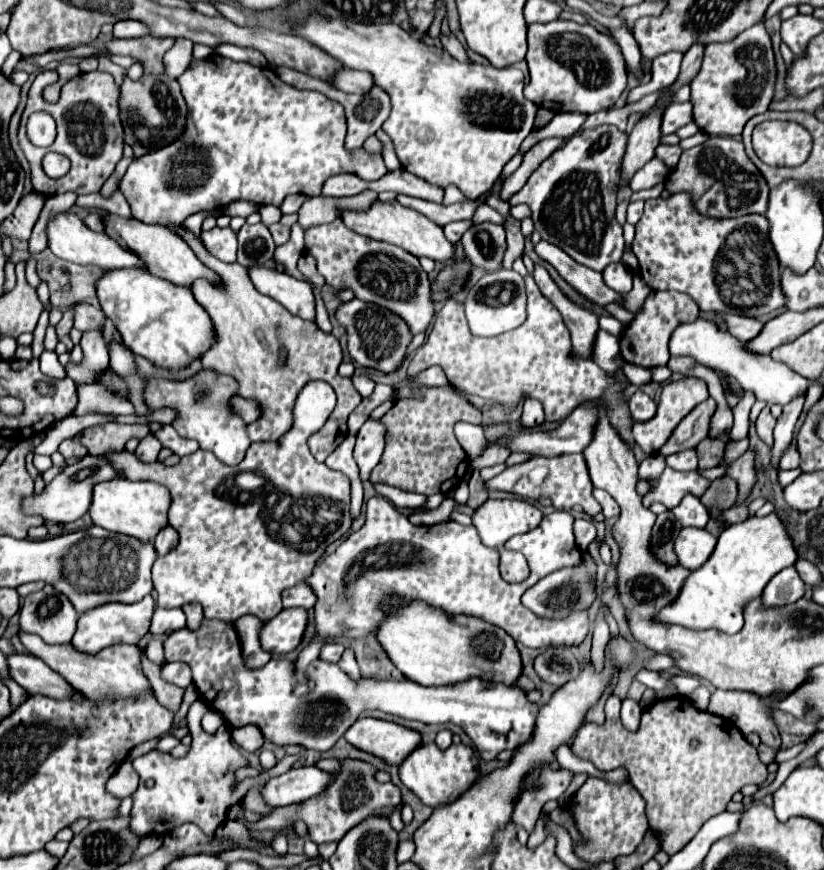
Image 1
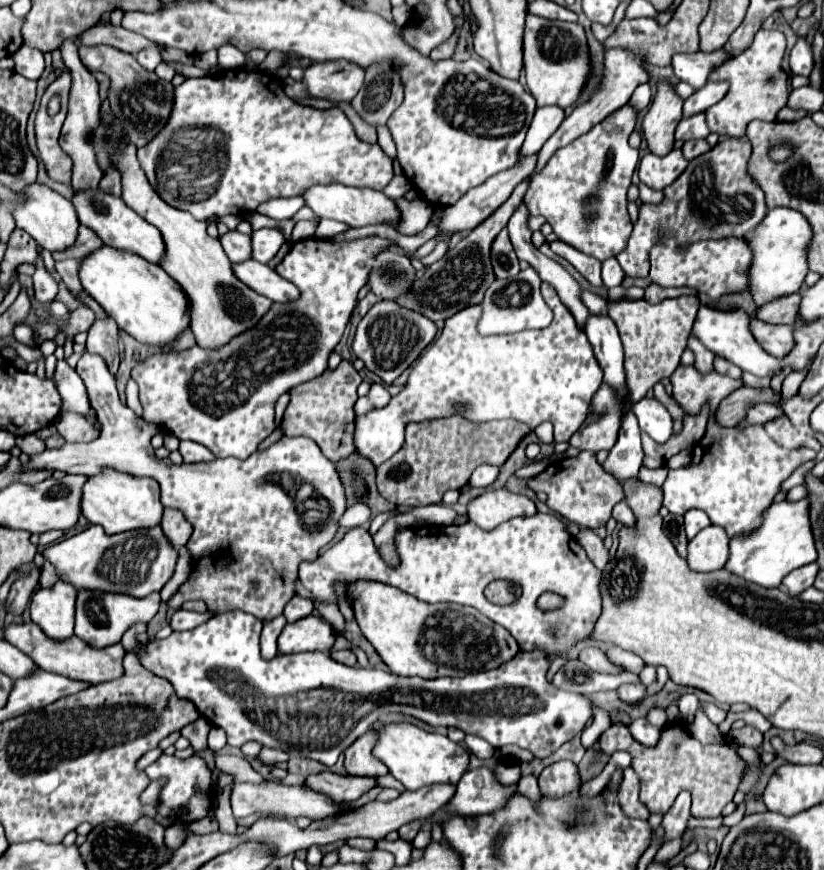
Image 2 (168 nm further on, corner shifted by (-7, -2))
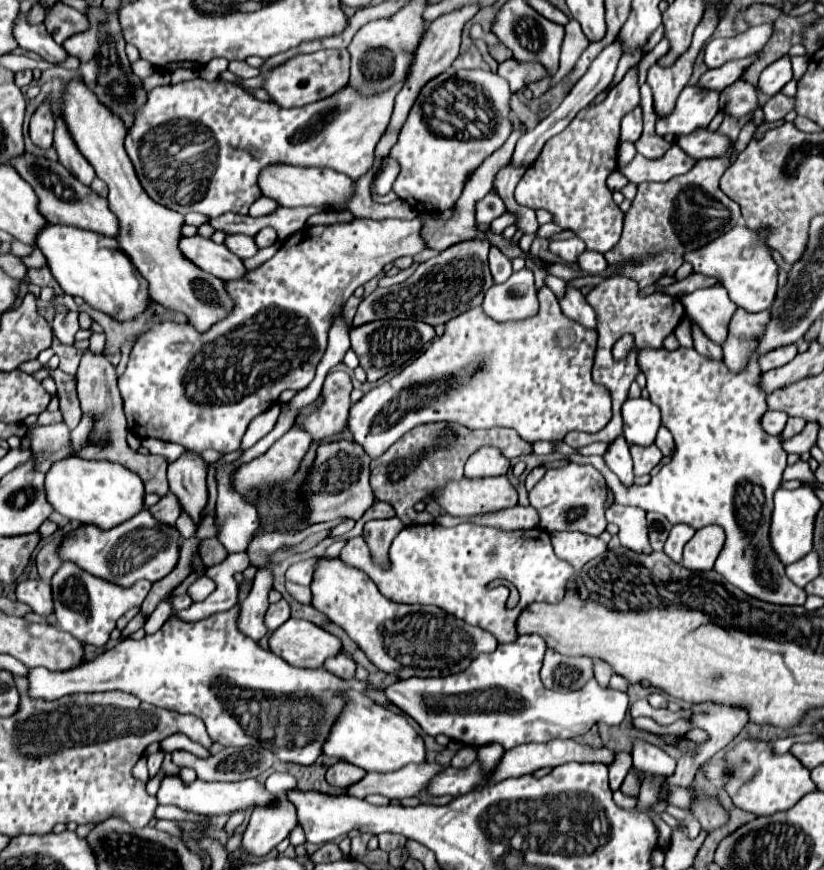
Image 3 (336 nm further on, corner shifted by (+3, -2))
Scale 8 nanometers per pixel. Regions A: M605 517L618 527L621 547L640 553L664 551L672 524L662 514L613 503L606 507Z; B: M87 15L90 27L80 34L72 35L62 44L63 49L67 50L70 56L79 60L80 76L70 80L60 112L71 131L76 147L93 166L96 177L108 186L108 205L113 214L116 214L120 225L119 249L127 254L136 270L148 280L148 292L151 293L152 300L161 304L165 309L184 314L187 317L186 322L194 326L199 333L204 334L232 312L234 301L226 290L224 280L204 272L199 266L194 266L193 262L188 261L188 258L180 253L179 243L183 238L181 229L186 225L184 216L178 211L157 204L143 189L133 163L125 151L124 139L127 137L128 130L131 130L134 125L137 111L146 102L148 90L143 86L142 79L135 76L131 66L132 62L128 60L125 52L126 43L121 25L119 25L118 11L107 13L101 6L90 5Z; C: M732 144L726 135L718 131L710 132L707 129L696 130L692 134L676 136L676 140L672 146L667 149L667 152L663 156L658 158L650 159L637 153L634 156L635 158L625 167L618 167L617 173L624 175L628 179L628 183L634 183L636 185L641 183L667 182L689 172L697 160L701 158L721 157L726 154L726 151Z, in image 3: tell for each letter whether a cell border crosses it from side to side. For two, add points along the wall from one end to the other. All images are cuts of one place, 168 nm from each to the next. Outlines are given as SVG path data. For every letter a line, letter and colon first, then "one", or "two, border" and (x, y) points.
A: two, border (648, 513), (645, 519), (648, 542), (652, 550)
B: two, border (81, 76), (82, 82), (86, 87), (102, 105), (122, 121), (127, 131)
C: two, border (674, 143), (685, 152), (696, 160)

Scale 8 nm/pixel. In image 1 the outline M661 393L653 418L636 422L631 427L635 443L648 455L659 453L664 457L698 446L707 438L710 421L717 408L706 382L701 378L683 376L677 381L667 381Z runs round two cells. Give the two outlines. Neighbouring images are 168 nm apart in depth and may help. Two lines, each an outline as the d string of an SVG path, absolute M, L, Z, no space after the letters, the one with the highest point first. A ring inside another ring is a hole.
M685 377L677 379L677 381L667 381L662 386L659 403L657 403L656 414L650 420L644 422L636 422L631 427L631 435L635 440L635 443L641 446L644 453L658 454L658 450L665 444L665 440L668 440L670 433L678 426L686 415L689 415L690 411L696 407L697 404L701 404L710 396L709 388L706 382L697 377Z
M711 396L701 404L697 404L689 415L686 415L673 429L658 453L667 457L670 454L698 446L702 440L707 438L710 421L717 408L716 406L716 401Z

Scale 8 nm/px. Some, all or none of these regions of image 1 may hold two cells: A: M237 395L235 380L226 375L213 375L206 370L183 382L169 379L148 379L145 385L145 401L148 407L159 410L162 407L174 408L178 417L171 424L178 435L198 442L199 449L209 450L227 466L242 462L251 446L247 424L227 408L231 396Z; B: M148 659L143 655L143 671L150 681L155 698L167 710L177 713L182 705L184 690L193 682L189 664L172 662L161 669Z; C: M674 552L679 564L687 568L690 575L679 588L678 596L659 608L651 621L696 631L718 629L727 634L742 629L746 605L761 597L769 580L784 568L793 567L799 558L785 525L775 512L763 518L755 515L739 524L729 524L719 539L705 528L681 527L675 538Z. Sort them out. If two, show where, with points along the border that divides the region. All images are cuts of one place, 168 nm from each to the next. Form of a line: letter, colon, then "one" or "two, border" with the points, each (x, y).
A: one
B: two, border (161, 669), (160, 674), (167, 681), (184, 689)
C: two, border (718, 539), (707, 558), (696, 569), (690, 571)

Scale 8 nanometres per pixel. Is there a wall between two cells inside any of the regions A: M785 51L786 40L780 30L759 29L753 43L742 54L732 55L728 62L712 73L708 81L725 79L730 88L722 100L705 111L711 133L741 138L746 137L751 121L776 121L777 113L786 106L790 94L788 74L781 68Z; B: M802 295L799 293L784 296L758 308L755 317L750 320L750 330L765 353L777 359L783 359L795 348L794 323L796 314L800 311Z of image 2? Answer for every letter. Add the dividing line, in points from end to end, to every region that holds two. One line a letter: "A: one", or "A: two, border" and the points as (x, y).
A: one
B: two, border (753, 318), (769, 324), (790, 324), (792, 326)

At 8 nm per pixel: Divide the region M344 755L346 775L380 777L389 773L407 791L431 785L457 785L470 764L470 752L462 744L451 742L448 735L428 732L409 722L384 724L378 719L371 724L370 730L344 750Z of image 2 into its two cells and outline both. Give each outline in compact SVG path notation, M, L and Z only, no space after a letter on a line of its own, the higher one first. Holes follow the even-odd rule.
M378 719L371 724L370 730L375 733L373 757L382 762L389 769L388 773L399 780L407 791L431 785L457 785L470 764L470 752L462 744L451 742L448 735L428 732L409 722L384 724Z
M368 730L357 738L347 750L344 750L344 767L346 775L354 777L380 777L385 776L386 769L382 762L373 757L372 748L375 743L375 733Z

